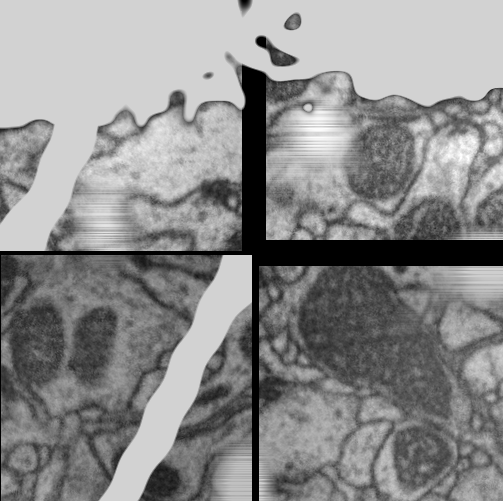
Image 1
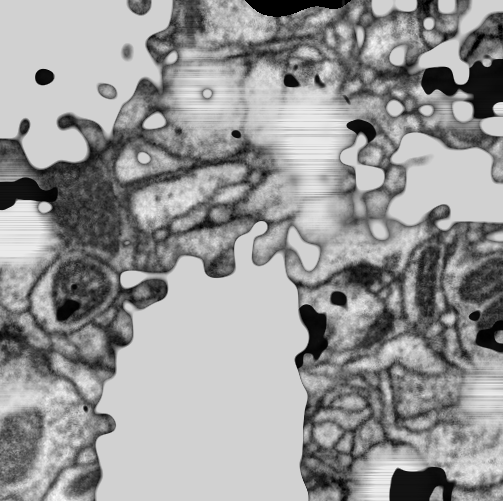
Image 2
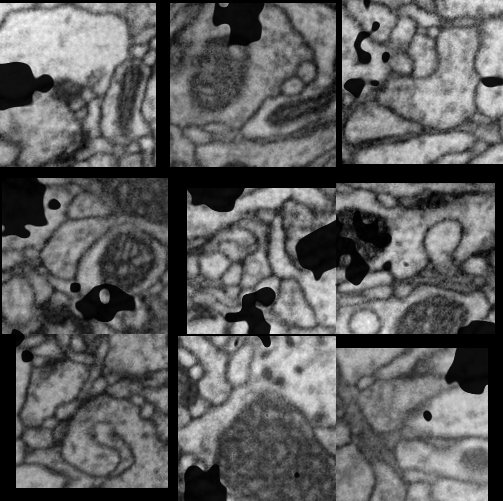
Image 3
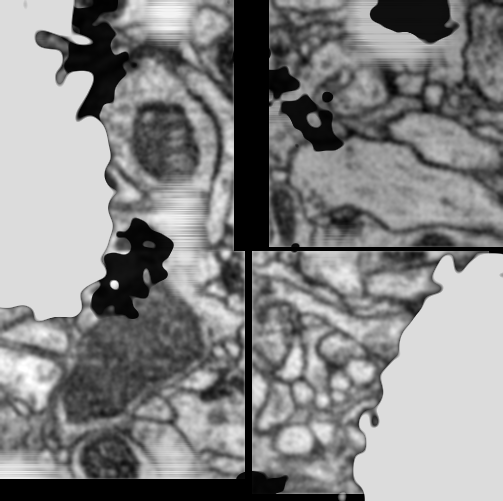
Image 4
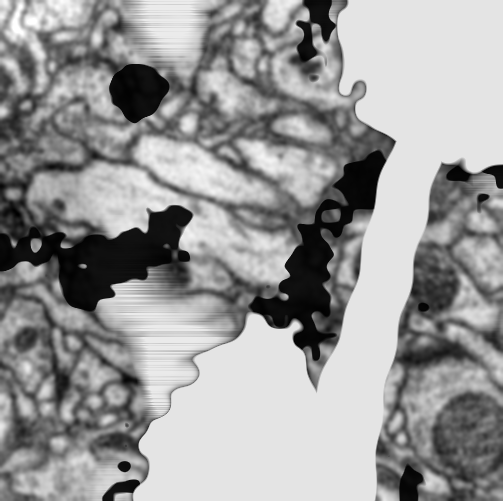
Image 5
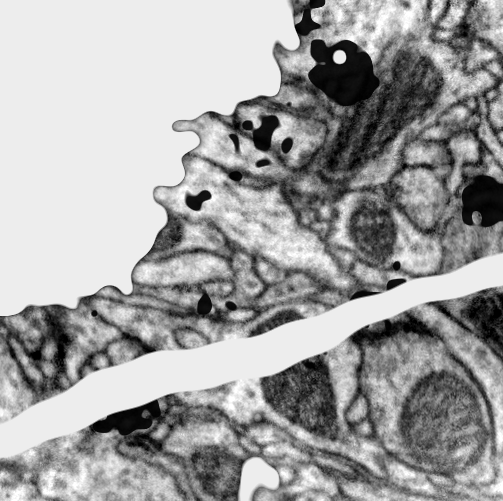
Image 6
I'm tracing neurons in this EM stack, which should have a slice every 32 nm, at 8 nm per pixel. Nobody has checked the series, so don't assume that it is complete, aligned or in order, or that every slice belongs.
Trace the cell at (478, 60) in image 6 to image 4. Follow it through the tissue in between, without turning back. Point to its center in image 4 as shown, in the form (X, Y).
(240, 302)

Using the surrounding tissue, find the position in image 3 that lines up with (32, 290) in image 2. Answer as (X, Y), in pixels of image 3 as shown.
(82, 258)

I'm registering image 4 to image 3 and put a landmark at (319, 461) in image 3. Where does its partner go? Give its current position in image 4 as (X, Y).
(97, 335)

